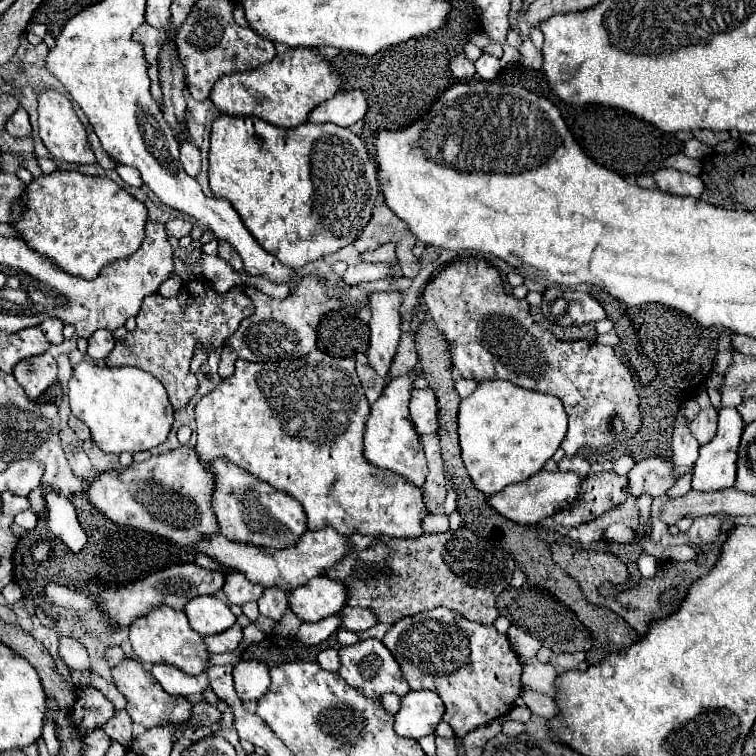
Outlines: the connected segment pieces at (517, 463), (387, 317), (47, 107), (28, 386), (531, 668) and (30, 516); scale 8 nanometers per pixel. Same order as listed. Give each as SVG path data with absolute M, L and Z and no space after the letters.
M487 380L475 388L475 392L461 400L459 406L459 444L463 464L479 492L493 496L509 484L519 484L539 472L543 464L557 452L567 432L567 414L563 404L555 396L539 394L519 388L507 380Z
M385 290L377 294L367 296L371 306L371 344L367 350L369 364L375 368L375 372L387 376L391 358L395 356L397 342L401 336L401 292L399 290Z
M45 88L45 90L37 92L37 102L39 102L39 106L37 106L37 110L39 110L39 134L41 134L43 144L47 146L47 150L57 160L75 162L75 164L95 164L93 150L91 150L89 142L87 142L85 126L77 118L69 98L63 96L61 92L53 90L53 88Z
M45 352L31 358L25 358L15 364L13 376L19 382L19 386L25 390L29 400L35 400L41 396L57 378L57 364L55 358Z
M517 654L519 664L523 668L521 674L521 684L525 690L537 690L537 692L545 692L547 696L555 696L555 678L557 672L551 664L541 664L535 656L525 660L521 654Z
M25 510L25 512L21 512L21 514L15 516L15 522L17 522L21 528L25 528L25 530L33 530L35 524L37 524L37 516L35 516L31 510Z

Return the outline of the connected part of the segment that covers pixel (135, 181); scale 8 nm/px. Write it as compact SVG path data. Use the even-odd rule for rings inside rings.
M117 164L115 170L119 172L119 176L121 176L127 184L134 187L140 187L143 185L141 174L139 174L137 168L131 168L131 166L125 166L125 164Z

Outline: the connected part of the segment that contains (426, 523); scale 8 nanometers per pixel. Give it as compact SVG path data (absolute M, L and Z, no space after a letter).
M429 514L423 520L423 530L425 530L425 534L449 532L449 518L447 516L439 516L439 514Z

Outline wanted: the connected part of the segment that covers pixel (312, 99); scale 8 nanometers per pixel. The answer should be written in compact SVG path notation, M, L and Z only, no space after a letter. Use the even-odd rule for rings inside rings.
M295 48L277 54L273 60L269 60L259 68L223 76L215 84L211 100L223 114L259 116L275 126L293 128L307 122L309 112L321 102L333 98L341 90L341 86L343 82L339 74L319 54L319 50Z

